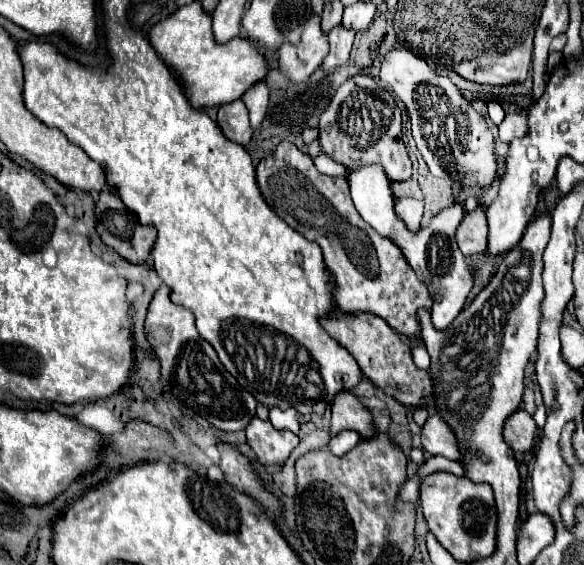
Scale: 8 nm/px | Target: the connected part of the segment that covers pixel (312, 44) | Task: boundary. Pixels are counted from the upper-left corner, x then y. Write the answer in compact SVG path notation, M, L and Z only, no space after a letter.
M311 16L303 26L301 44L279 48L279 70L291 84L301 84L323 64L327 52L327 36L321 32L319 16Z

